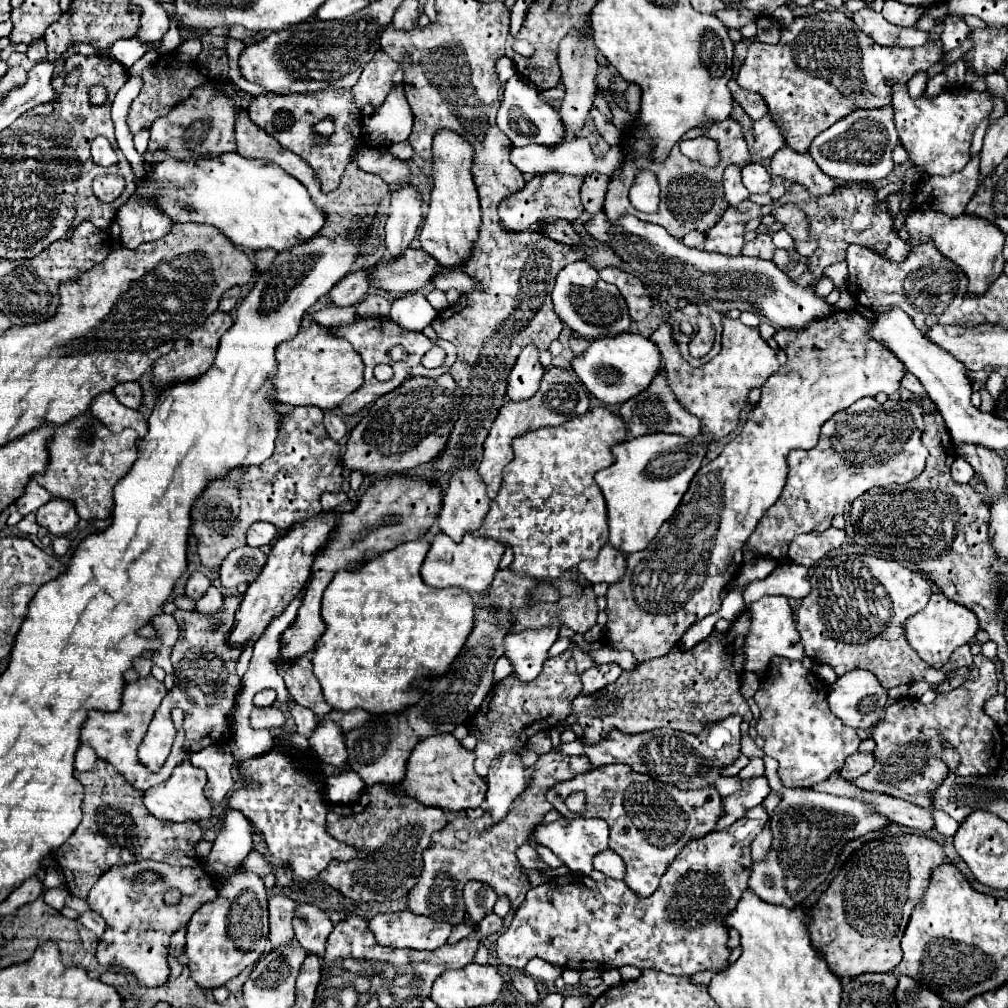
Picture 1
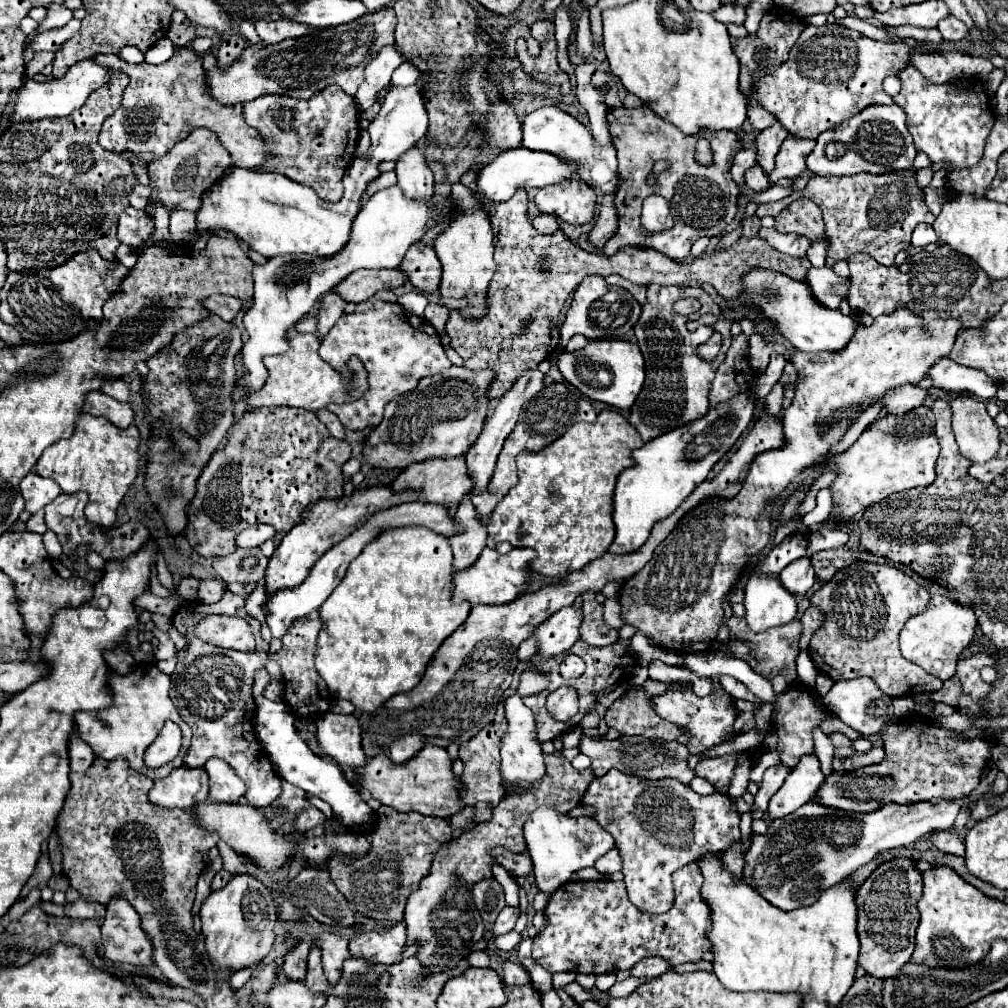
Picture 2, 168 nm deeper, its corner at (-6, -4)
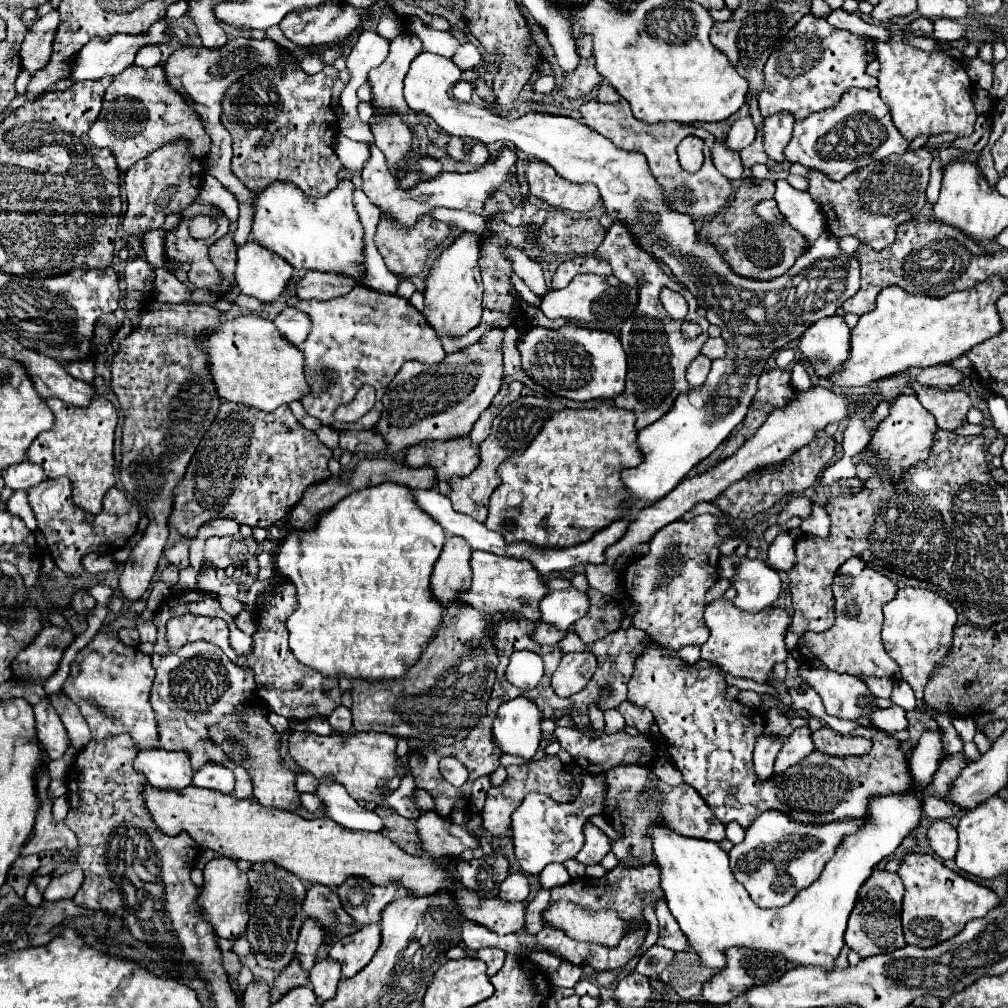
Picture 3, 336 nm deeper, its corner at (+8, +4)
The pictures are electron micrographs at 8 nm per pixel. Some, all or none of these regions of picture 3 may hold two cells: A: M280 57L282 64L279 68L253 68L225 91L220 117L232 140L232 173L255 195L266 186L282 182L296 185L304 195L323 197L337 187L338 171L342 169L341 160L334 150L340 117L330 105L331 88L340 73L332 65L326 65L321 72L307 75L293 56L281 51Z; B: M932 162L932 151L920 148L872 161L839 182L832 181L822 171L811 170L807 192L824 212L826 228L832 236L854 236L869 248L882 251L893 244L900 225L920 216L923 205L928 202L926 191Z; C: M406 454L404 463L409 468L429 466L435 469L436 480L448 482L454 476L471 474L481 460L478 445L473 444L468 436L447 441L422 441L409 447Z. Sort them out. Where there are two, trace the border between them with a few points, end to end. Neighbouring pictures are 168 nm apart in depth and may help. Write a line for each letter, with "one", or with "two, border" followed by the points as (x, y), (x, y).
A: one
B: one
C: one

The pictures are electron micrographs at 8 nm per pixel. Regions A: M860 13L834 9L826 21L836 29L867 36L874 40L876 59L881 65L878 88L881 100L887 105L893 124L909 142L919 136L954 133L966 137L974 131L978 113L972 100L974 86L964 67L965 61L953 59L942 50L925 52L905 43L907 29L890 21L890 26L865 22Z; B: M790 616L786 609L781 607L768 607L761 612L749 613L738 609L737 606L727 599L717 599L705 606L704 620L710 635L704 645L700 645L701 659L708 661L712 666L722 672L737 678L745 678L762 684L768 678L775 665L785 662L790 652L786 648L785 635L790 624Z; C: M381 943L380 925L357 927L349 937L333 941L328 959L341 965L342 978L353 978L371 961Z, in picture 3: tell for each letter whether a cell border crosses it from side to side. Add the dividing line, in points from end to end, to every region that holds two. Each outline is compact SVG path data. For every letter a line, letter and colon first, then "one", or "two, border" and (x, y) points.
A: two, border (887, 27), (888, 36), (884, 40), (879, 38), (873, 39)
B: one
C: one

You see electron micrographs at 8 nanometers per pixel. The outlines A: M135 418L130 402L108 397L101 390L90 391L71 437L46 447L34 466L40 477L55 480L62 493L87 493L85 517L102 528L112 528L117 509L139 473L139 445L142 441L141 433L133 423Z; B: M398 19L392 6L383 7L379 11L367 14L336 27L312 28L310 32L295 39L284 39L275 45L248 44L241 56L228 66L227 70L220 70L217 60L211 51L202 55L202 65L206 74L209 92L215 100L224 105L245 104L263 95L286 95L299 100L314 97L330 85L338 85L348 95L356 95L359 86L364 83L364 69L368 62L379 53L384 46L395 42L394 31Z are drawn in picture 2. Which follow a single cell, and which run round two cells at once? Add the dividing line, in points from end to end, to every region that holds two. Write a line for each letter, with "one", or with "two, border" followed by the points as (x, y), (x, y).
A: two, border (83, 412), (107, 418), (121, 428), (132, 423)
B: one

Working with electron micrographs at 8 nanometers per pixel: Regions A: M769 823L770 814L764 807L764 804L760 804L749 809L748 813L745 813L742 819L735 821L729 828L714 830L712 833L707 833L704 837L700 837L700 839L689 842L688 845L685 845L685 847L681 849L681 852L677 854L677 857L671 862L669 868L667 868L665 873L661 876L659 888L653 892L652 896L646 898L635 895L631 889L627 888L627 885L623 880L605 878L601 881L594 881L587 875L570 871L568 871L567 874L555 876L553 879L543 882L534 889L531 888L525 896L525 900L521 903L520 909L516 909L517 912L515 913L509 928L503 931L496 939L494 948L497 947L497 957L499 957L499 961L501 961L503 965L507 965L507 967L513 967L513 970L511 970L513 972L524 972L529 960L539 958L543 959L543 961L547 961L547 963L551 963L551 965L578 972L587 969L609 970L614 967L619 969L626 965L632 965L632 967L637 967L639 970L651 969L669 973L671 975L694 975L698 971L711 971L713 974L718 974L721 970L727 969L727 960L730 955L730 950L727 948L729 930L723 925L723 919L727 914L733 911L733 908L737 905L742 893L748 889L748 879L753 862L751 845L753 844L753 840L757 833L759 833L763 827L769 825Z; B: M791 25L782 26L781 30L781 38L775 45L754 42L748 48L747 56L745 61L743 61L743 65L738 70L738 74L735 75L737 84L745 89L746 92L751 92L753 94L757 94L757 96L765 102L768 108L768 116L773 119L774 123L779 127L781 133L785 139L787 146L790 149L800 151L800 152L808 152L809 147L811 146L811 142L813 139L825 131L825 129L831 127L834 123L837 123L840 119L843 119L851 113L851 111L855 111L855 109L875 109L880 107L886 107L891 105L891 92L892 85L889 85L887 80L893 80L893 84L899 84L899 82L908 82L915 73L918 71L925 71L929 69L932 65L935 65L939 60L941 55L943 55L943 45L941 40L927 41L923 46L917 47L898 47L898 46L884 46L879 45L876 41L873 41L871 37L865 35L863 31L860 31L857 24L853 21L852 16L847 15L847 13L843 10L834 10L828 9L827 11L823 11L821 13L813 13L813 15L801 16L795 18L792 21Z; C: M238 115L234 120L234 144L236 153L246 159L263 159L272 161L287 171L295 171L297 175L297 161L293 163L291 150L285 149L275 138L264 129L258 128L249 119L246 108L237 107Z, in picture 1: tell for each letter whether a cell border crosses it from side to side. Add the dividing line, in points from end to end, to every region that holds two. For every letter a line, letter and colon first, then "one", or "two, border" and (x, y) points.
A: one
B: one
C: one

